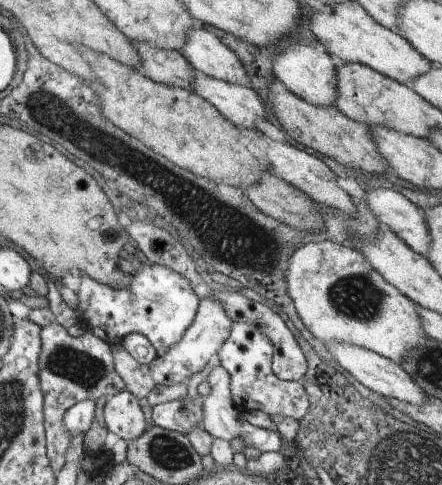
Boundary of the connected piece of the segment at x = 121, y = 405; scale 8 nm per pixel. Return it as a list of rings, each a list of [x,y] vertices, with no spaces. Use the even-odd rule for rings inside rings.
[[[130,391],[108,398],[104,408],[104,420],[108,432],[116,433],[126,442],[137,440],[144,434],[144,412]]]

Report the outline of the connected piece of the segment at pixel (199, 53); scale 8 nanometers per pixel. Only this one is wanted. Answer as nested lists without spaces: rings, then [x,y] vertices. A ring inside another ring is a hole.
[[[196,25],[186,36],[180,52],[194,69],[214,79],[251,85],[238,56],[214,34]]]

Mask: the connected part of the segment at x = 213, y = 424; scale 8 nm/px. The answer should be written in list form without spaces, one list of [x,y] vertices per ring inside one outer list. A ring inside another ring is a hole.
[[[220,364],[214,367],[208,374],[207,382],[212,391],[203,402],[203,420],[201,426],[204,430],[210,433],[214,439],[226,440],[228,443],[240,440],[245,447],[254,447],[261,453],[280,451],[283,440],[278,433],[252,426],[252,424],[249,424],[238,416],[238,412],[229,395],[230,374]]]

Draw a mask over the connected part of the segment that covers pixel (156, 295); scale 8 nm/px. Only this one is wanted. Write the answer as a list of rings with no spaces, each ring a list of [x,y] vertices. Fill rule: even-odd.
[[[146,261],[127,288],[108,287],[92,281],[83,273],[79,275],[82,277],[82,283],[77,294],[80,301],[76,310],[78,324],[83,325],[87,331],[89,330],[105,342],[116,344],[122,342],[128,334],[139,333],[146,336],[153,348],[159,351],[161,348],[168,348],[177,344],[190,329],[192,322],[195,322],[200,301],[193,292],[192,283],[166,266]]]

